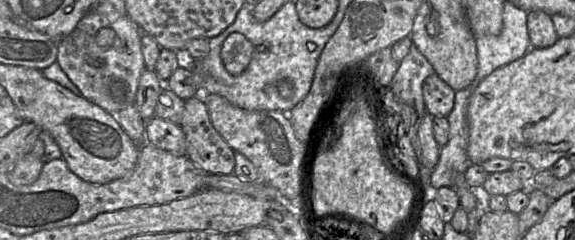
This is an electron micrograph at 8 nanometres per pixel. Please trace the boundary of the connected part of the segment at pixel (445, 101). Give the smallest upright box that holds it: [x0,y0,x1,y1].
[422,72,455,117]

